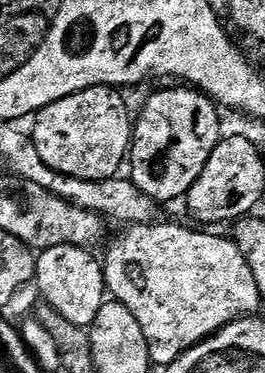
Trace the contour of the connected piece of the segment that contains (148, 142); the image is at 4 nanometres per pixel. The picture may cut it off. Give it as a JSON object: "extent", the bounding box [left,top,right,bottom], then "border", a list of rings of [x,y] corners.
{"extent":[127,85,223,205],"border":[[[174,85],[171,89],[163,89],[151,94],[147,101],[144,103],[139,117],[134,120],[133,126],[133,138],[130,141],[130,152],[127,157],[129,168],[131,167],[131,173],[129,173],[129,179],[136,185],[139,191],[143,194],[155,200],[160,204],[165,205],[167,201],[173,201],[175,199],[180,200],[188,193],[189,189],[194,185],[195,180],[199,179],[199,175],[203,173],[204,167],[207,165],[207,160],[210,159],[211,153],[215,151],[215,147],[221,141],[223,136],[223,130],[221,130],[221,117],[219,115],[220,108],[213,98],[206,96],[201,90],[186,85]]]}

